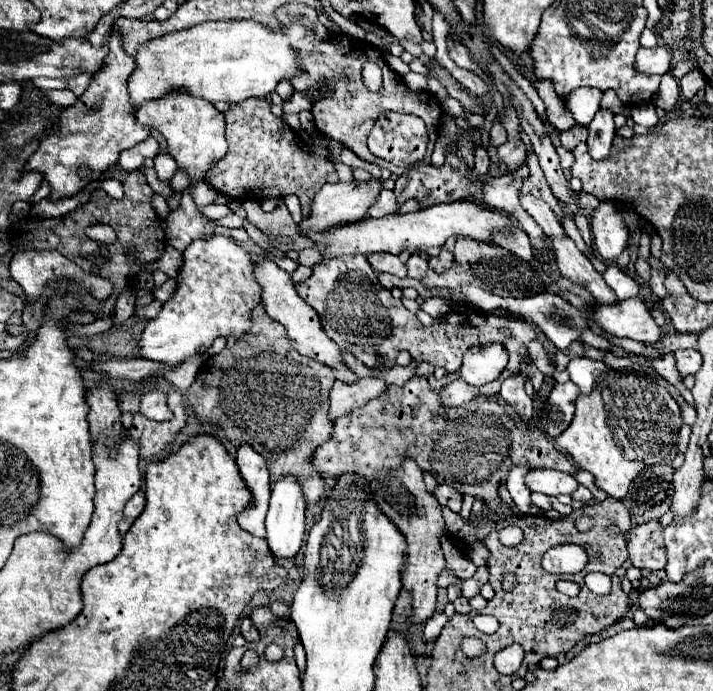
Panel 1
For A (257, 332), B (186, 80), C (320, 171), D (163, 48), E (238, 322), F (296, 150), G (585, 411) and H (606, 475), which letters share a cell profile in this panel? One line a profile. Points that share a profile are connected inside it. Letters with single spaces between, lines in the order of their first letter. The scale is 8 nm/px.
A
B D
C F
E
G H

